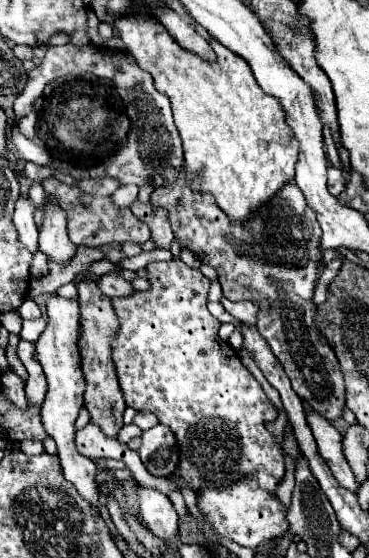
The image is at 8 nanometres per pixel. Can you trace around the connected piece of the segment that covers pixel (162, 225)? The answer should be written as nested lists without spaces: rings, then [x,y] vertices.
[[[135,200],[131,204],[131,212],[149,226],[151,240],[155,242],[157,250],[169,250],[169,246],[173,242],[173,232],[171,232],[165,210],[153,210],[151,204],[141,204]]]

